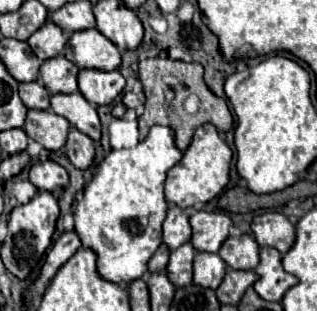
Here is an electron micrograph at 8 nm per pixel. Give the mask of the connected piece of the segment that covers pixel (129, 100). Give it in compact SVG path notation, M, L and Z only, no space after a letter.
M142 91L139 93L129 92L129 94L125 94L125 96L123 96L123 102L125 102L127 108L135 109L138 117L143 114L145 96Z

